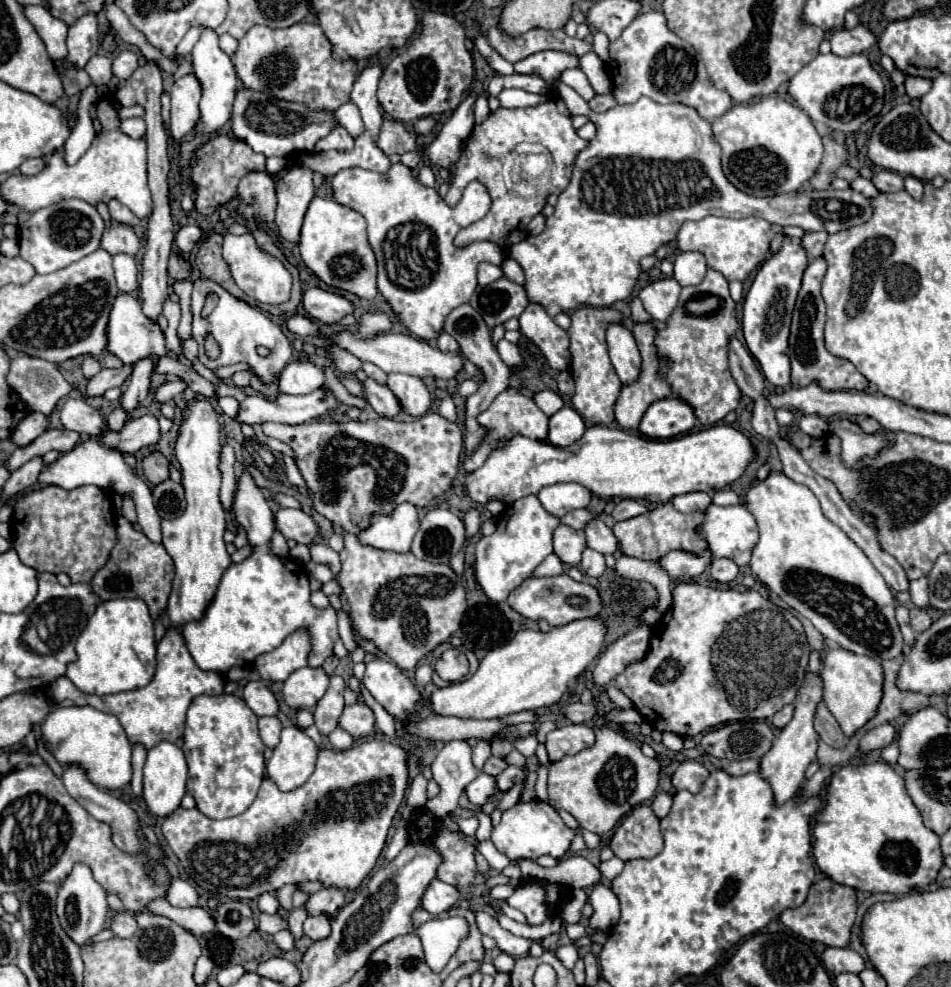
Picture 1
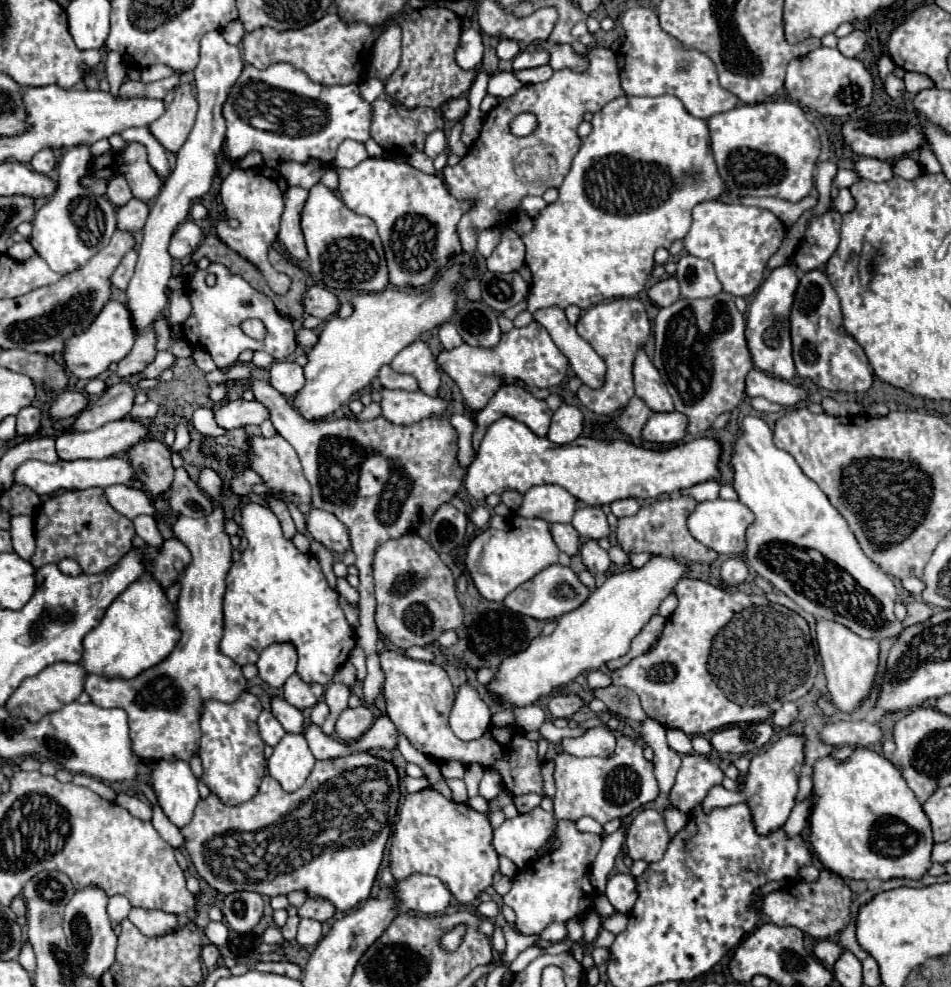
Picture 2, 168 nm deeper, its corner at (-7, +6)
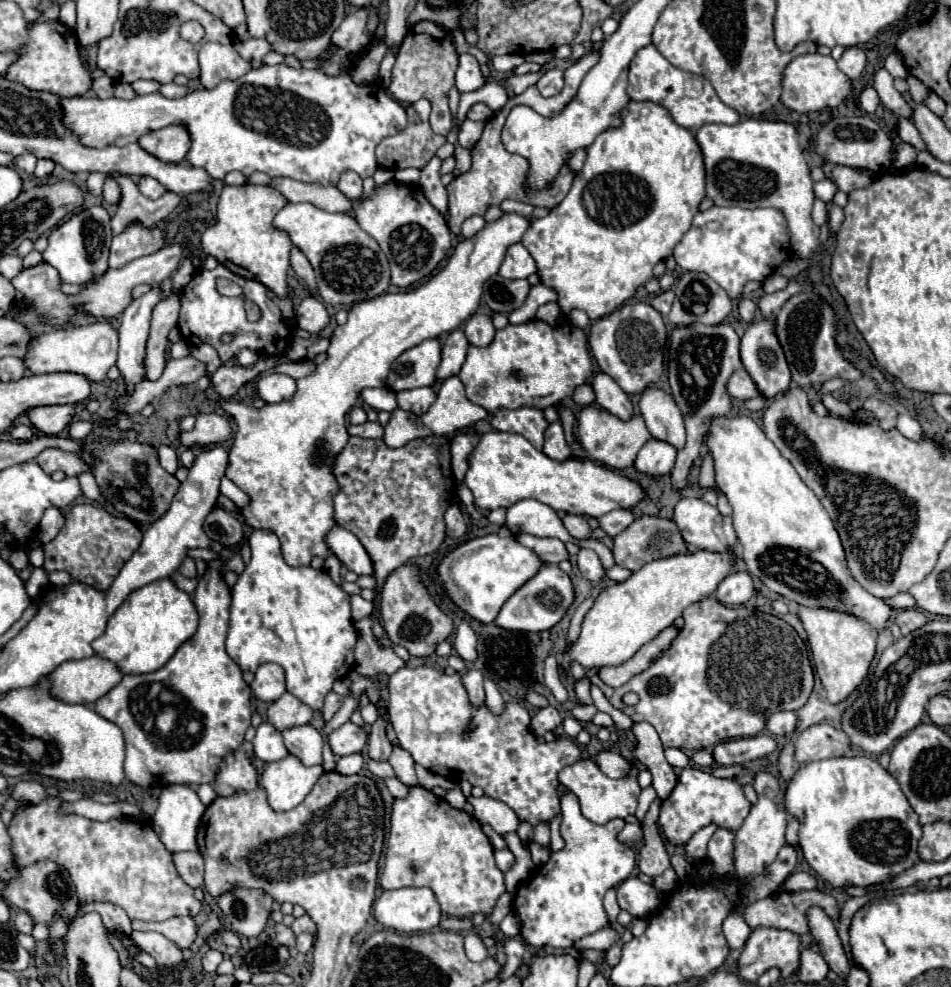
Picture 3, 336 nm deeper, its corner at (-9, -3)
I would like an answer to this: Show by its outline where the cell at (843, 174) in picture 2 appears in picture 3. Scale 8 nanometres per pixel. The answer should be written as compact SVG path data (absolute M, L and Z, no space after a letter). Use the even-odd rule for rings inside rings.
M820 180L820 182L816 182L814 184L814 194L816 194L816 198L820 198L822 202L832 202L832 198L834 198L834 194L838 192L838 188L836 188L836 184L832 182L832 180Z

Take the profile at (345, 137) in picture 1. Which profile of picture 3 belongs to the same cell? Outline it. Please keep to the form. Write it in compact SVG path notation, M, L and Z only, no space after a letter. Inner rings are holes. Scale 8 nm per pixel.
M346 170L340 180L338 180L338 188L342 190L342 194L346 194L348 198L358 198L362 194L362 178L352 172L352 170Z

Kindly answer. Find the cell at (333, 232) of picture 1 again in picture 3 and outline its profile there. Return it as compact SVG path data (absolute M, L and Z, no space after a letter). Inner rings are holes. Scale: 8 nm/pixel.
M300 202L300 204L286 204L278 216L274 218L274 226L280 230L286 230L290 234L290 240L296 248L300 248L304 252L304 256L310 260L314 272L316 272L316 282L318 282L318 292L322 296L322 300L326 304L332 306L346 306L346 304L354 304L360 300L368 300L368 298L376 298L380 294L384 294L390 286L390 268L388 268L388 260L384 256L384 252L380 250L378 242L368 236L354 220L354 216L350 214L342 214L342 212L326 212L314 204L308 202Z

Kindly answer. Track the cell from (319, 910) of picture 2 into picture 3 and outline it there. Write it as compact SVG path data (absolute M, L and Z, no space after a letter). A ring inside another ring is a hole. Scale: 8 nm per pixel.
M302 916L302 918L296 918L294 924L292 924L292 930L294 934L302 934L302 932L310 932L310 934L316 934L316 924L310 920L310 916Z

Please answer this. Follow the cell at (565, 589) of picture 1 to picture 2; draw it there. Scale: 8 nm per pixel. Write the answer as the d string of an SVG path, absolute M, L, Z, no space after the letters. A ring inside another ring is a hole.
M554 563L546 569L542 569L538 575L534 575L534 579L522 583L522 587L516 587L510 595L506 595L506 599L502 603L520 615L528 615L528 617L534 617L540 621L550 621L550 619L562 617L568 611L578 609L588 599L588 595L590 595L588 587L584 587L580 583L578 575L570 567Z

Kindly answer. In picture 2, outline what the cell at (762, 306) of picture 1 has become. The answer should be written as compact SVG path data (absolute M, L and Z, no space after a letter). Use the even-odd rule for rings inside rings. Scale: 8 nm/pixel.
M784 265L770 271L766 281L760 285L746 317L746 343L754 365L784 381L790 381L796 375L790 345L790 307L794 301L796 287L798 287L798 273L794 271L794 265Z

